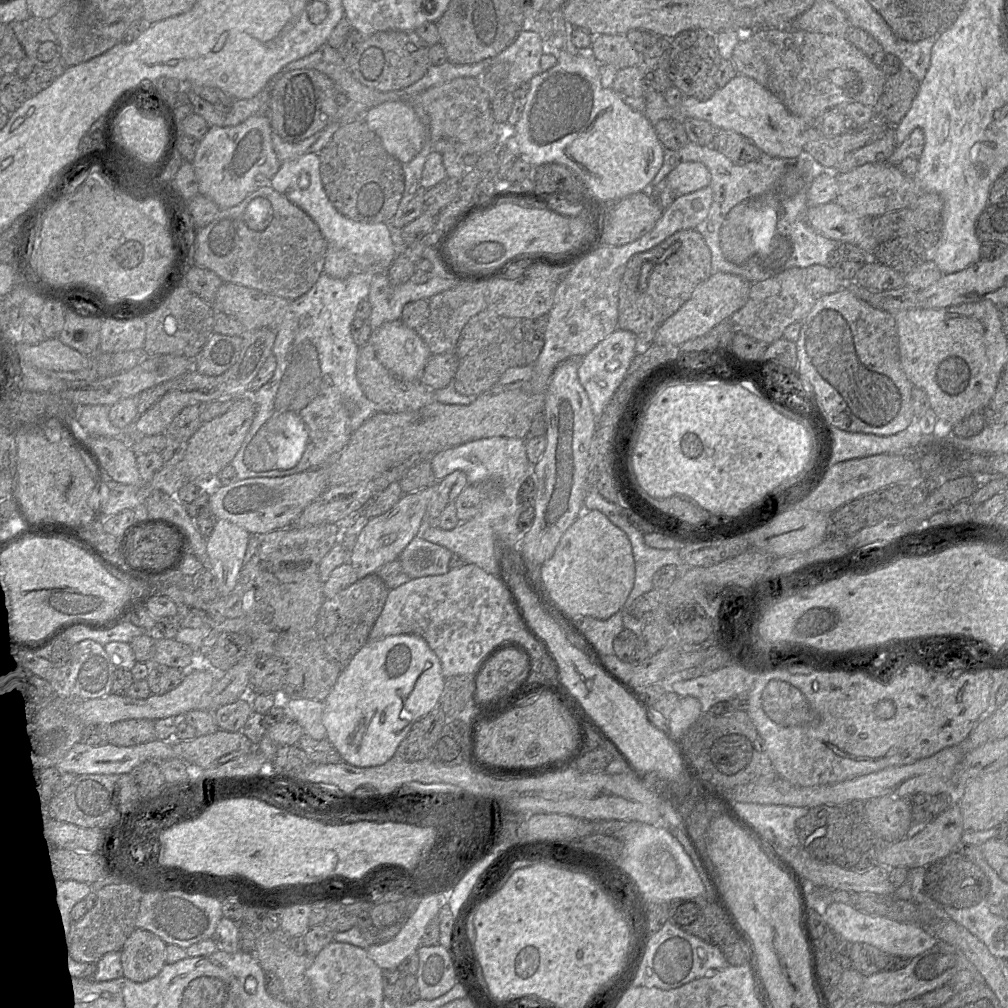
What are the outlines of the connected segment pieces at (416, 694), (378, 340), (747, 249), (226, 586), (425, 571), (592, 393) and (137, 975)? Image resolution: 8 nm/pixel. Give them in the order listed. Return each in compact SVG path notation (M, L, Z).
M393 635L387 636L379 640L368 641L350 660L350 662L342 667L342 671L331 689L329 695L325 699L324 710L322 714L322 722L326 729L326 739L337 750L341 757L341 761L354 767L375 767L388 762L394 757L399 744L408 735L412 726L435 709L440 702L444 689L445 678L442 674L439 658L429 647L427 642L418 635Z
M400 320L384 323L373 330L369 343L386 368L407 381L420 382L432 356L421 337Z
M688 141L677 150L664 151L662 166L651 183L658 185L678 164L688 161L703 163L711 174L709 186L712 189L713 201L707 217L694 229L703 236L710 249L712 274L719 272L735 274L750 283L756 283L790 268L828 265L829 254L838 242L817 233L807 219L810 207L807 192L814 177L820 173L818 164L811 157L802 153L795 158L781 158L762 153L757 160L740 166L732 163L713 147Z
M223 519L216 521L212 533L206 538L206 553L210 571L217 582L219 598L228 596L235 588L249 539L250 533L246 529Z
M416 535L400 554L401 571L412 579L447 573L452 552Z
M616 329L597 344L588 354L579 359L578 378L590 401L595 418L595 430L598 419L601 417L613 394L626 377L627 370L639 348L639 340L633 332Z
M136 928L120 950L123 977L137 983L154 978L165 965L165 948L159 937Z

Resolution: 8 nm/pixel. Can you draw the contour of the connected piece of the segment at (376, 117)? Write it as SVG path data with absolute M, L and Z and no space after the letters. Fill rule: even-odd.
M387 101L369 108L364 121L401 164L410 162L424 146L427 127L406 101Z

